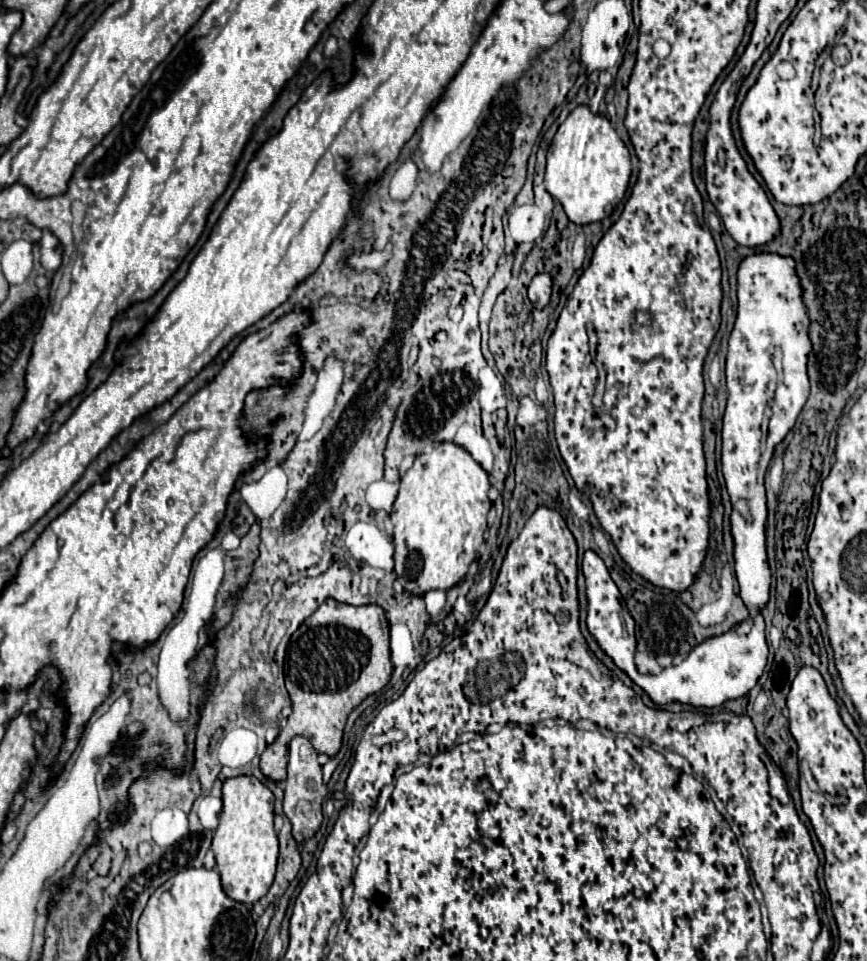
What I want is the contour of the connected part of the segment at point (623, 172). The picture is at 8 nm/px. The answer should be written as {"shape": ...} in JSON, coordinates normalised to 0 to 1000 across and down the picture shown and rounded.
{"shape":[[[666,110],[645,131],[633,156],[629,196],[645,208],[652,223],[663,233],[682,233],[700,227],[719,208],[728,185],[728,160],[707,129],[696,119],[684,119],[679,110]]]}

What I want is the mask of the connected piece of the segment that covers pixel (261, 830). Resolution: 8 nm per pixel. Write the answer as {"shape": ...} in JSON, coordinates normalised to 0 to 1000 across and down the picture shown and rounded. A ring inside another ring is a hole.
{"shape":[[[294,807],[264,810],[257,816],[257,845],[253,860],[246,868],[246,887],[250,895],[250,907],[255,909],[257,926],[264,934],[283,941],[294,941],[303,934],[315,920],[319,903],[319,866],[315,860],[315,824],[301,816]]]}

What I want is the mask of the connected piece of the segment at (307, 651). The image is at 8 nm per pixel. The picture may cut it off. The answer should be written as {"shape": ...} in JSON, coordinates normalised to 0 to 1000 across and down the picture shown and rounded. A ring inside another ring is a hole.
{"shape":[[[384,622],[375,624],[336,662],[329,683],[329,710],[336,722],[338,741],[331,755],[301,785],[301,803],[313,812],[331,810],[333,772],[347,764],[366,783],[386,787],[396,772],[400,745],[426,722],[437,720],[451,706],[449,647],[444,635],[435,629],[405,631]]]}

